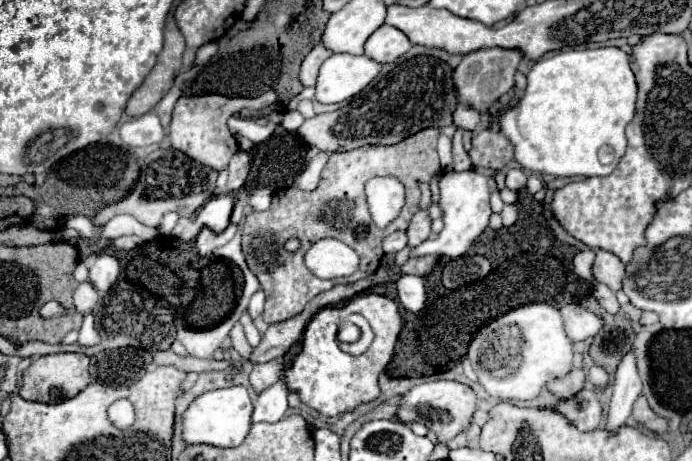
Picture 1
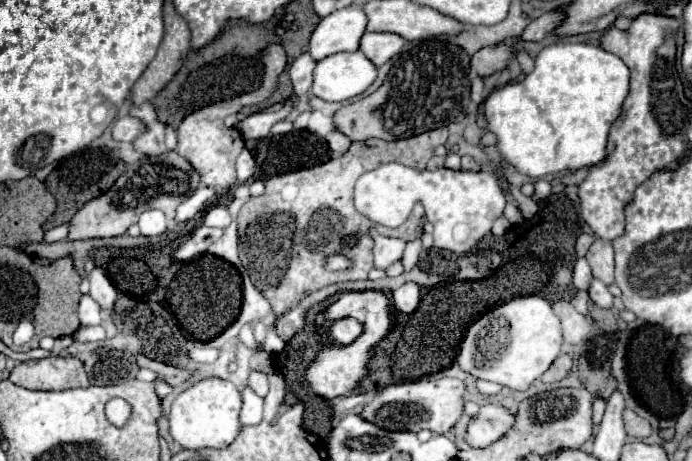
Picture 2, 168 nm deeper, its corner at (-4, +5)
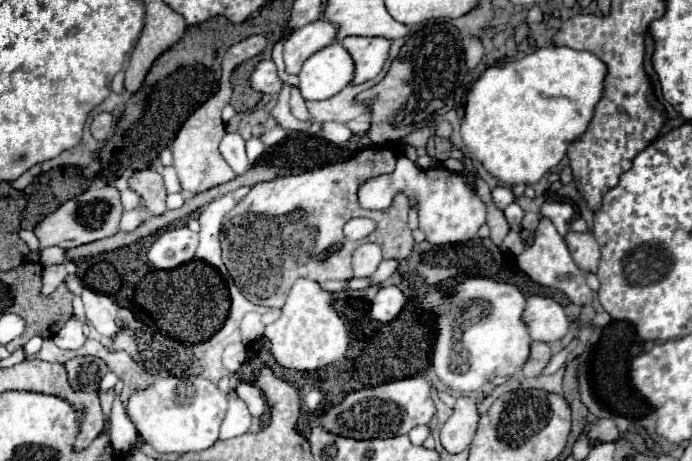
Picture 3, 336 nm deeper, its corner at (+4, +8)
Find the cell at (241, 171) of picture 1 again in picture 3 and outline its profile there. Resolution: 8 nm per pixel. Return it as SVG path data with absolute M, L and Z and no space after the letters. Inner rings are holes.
M228 132L222 138L222 142L220 142L220 154L224 156L224 160L232 166L232 170L236 174L244 174L250 168L248 158L246 158L246 150L244 150L244 140L236 132Z

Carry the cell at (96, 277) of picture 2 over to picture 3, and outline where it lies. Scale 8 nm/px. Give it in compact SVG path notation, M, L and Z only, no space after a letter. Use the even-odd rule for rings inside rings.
M84 288L82 302L84 302L86 318L96 328L96 332L102 336L114 336L116 334L116 314L120 310L118 304L110 296L98 294L90 288Z

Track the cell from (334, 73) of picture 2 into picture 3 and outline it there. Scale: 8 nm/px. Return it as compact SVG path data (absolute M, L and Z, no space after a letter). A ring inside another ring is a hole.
M340 42L314 52L302 66L298 80L304 100L326 100L350 84L354 60Z

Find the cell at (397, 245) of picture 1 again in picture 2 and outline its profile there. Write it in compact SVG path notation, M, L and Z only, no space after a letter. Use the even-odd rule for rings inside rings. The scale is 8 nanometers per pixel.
M378 235L374 239L374 267L386 269L388 265L392 265L396 259L402 257L404 247L406 247L406 241L404 239Z

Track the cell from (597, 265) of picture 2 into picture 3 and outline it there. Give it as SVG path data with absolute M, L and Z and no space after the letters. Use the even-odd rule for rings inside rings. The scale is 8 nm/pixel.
M568 232L564 240L574 262L580 266L580 270L596 272L598 262L600 262L600 246L596 238L590 232L584 232L584 234Z

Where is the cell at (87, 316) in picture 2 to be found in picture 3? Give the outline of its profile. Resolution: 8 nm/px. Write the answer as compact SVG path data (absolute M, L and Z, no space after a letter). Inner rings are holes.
M68 320L64 324L64 328L54 336L54 342L58 348L64 348L64 350L78 350L84 342L86 342L86 336L82 332L82 322L76 322L76 320Z

